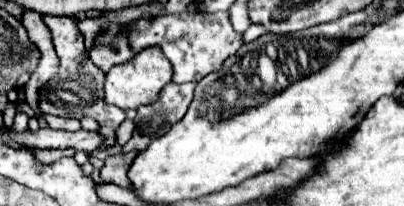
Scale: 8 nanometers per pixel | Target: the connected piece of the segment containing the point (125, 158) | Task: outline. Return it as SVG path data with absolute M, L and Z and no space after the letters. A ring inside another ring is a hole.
M137 152L129 154L119 154L119 156L109 156L105 160L105 166L101 168L101 180L103 182L113 182L121 188L131 188L131 182L127 178L127 170L133 164Z

